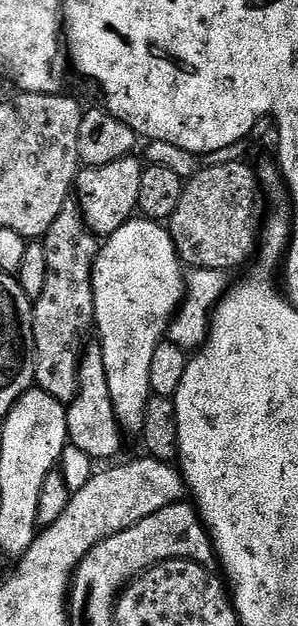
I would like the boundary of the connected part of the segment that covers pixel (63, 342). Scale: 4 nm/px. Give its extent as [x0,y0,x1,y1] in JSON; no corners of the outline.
[29,198,100,406]

